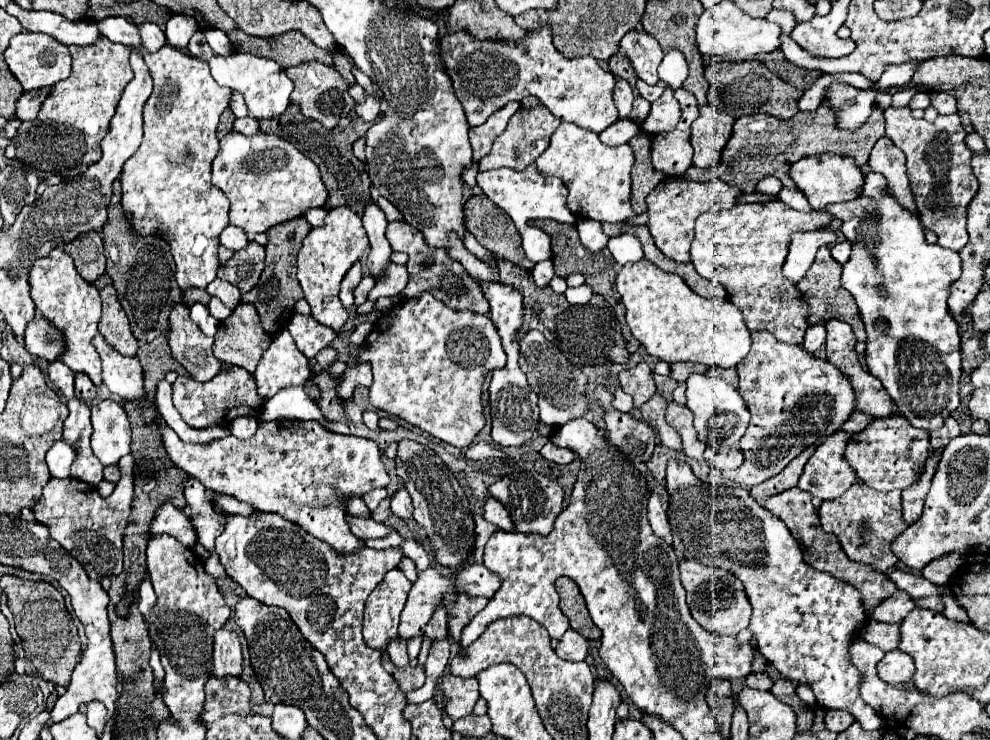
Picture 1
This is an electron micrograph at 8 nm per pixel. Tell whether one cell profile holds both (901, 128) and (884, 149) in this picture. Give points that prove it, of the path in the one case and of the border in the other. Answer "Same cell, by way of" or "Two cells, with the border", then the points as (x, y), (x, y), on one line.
Two cells, with the border (885, 136), (891, 139), (892, 143), (906, 154), (907, 176), (910, 180), (911, 192), (914, 192), (915, 195), (917, 214)

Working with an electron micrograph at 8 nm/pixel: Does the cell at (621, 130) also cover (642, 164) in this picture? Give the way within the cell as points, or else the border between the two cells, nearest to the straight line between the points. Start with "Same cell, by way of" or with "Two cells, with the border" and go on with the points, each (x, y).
Two cells, with the border (628, 144), (628, 141), (630, 141), (632, 137), (641, 134), (642, 131)

